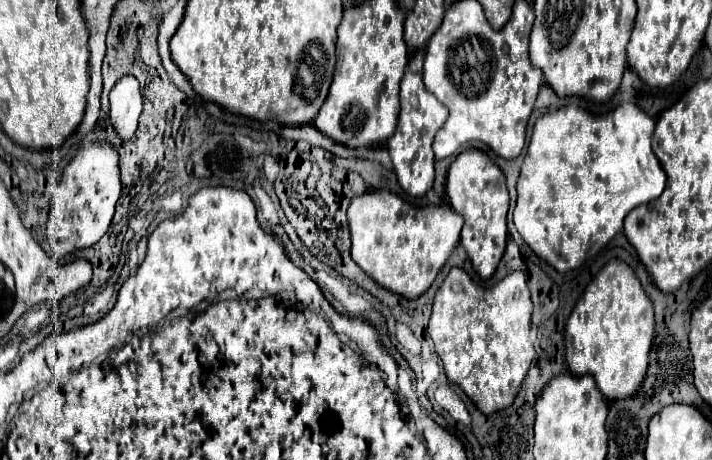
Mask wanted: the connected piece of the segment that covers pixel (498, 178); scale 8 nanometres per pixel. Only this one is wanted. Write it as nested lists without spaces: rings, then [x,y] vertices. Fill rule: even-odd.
[[[469,149],[461,153],[447,173],[447,195],[449,205],[465,221],[461,231],[461,245],[467,251],[475,271],[489,279],[499,259],[503,257],[507,245],[507,209],[509,209],[509,191],[505,187],[505,175],[501,169],[479,149]]]

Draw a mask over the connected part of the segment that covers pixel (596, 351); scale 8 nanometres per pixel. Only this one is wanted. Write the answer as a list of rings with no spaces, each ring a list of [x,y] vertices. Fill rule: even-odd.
[[[611,259],[587,285],[585,293],[577,301],[577,305],[571,311],[571,317],[565,327],[565,359],[567,367],[573,375],[593,375],[597,381],[599,391],[615,401],[615,399],[627,399],[629,395],[635,395],[645,379],[647,365],[649,365],[649,351],[653,345],[653,329],[655,329],[655,317],[653,317],[653,303],[645,295],[635,271],[621,259]]]

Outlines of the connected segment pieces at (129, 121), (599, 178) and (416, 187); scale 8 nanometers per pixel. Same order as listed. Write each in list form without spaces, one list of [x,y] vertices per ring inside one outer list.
[[[125,75],[119,79],[119,83],[113,87],[111,95],[111,125],[121,137],[123,143],[131,141],[137,131],[139,115],[141,115],[141,91],[139,83],[133,75]]]
[[[631,103],[599,117],[567,105],[537,119],[513,211],[519,235],[537,257],[559,273],[573,271],[623,229],[623,219],[633,207],[661,195],[665,175],[651,149],[653,129],[655,121]]]
[[[405,71],[405,77],[401,81],[401,115],[399,125],[393,133],[393,137],[387,141],[395,175],[399,185],[411,195],[411,197],[423,197],[435,181],[435,155],[431,149],[433,137],[439,131],[439,127],[447,119],[447,107],[437,101],[425,87],[423,75]]]

